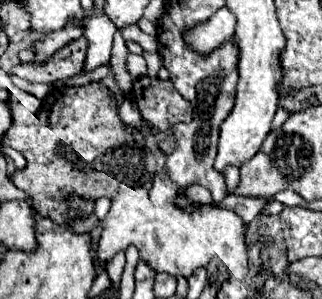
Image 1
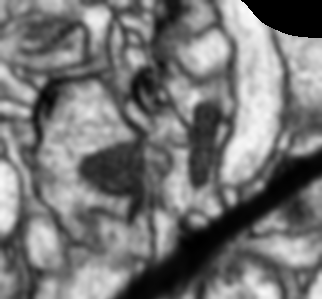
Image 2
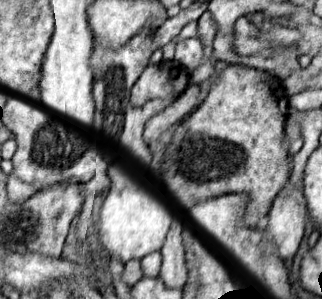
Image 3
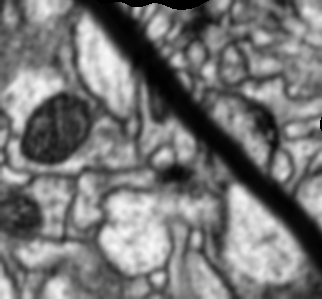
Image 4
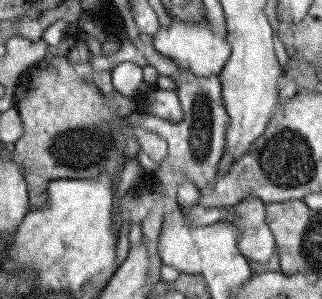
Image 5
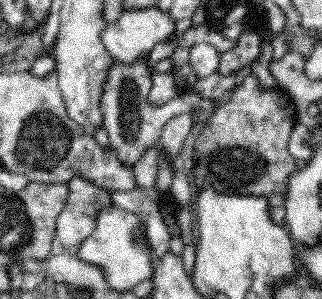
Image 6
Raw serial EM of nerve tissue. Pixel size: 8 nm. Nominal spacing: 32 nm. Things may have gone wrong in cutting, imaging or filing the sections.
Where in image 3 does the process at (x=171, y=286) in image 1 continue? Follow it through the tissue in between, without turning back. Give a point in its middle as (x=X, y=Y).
(x=151, y=263)

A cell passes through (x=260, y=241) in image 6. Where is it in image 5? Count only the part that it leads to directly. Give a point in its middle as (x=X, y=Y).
(x=69, y=244)

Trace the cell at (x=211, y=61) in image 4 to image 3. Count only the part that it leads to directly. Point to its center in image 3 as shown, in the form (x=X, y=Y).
(x=224, y=50)

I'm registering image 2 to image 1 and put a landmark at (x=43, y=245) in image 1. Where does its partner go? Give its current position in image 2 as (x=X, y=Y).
(x=81, y=276)

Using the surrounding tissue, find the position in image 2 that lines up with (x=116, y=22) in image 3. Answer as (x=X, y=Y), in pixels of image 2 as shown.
(x=203, y=60)

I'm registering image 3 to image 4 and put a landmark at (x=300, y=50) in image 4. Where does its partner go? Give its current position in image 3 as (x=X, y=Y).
(x=310, y=22)

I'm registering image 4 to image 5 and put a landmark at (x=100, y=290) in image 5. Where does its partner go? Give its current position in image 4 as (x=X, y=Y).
(x=232, y=289)

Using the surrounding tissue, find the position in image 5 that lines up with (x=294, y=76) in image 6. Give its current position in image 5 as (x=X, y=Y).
(x=18, y=58)

